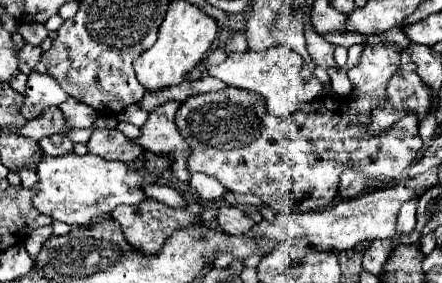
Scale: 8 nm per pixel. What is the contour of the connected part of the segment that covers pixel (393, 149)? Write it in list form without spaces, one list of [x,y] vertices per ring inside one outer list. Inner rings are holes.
[[[391,45],[385,47],[365,47],[361,63],[349,69],[349,79],[353,85],[351,97],[325,97],[311,103],[299,105],[299,109],[287,117],[275,117],[265,111],[265,103],[257,93],[243,91],[237,87],[225,87],[221,91],[201,93],[187,97],[175,117],[181,137],[191,147],[189,171],[205,173],[221,181],[233,193],[253,193],[261,201],[277,211],[315,211],[327,207],[337,195],[339,175],[347,167],[355,167],[361,173],[371,177],[399,177],[419,155],[423,143],[419,137],[419,121],[411,115],[405,121],[399,121],[387,133],[369,135],[369,117],[371,109],[387,101],[387,83],[389,77],[397,73],[399,51]],[[329,99],[335,99],[335,107],[329,105]]]

